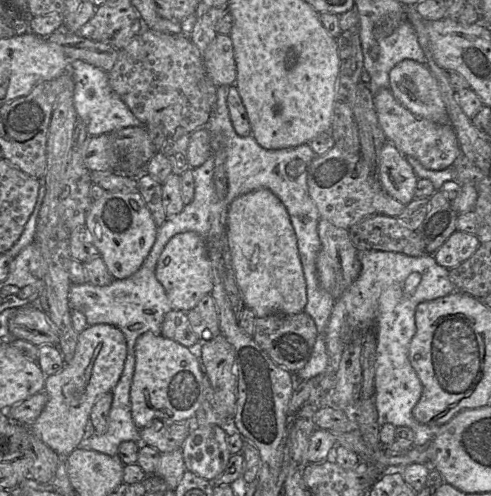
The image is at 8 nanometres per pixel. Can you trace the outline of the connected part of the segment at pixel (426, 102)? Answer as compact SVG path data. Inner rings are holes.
M404 59L389 73L392 94L414 115L436 123L450 123L435 76L427 65Z

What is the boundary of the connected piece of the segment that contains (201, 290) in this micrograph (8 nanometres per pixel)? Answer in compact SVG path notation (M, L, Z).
M192 231L173 236L158 258L155 274L166 292L172 310L188 312L193 309L213 289L205 239Z

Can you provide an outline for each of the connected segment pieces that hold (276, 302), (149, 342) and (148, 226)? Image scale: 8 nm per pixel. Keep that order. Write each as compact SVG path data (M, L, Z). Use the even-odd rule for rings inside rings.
M258 189L230 203L226 238L245 307L252 310L256 317L304 311L307 291L297 238L286 207L272 191Z
M145 332L135 343L135 369L130 388L131 414L139 429L154 420L172 423L193 423L204 399L204 371L194 349Z
M106 191L92 202L85 226L114 280L126 279L140 269L156 240L158 230L139 192Z

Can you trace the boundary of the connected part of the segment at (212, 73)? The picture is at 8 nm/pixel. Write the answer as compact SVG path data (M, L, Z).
M216 35L203 54L203 63L206 75L216 87L235 85L236 62L229 35Z

